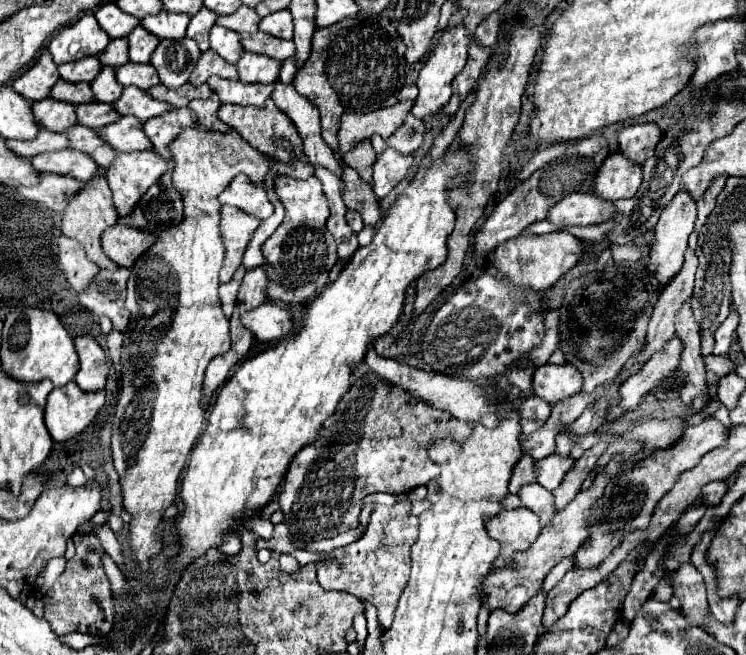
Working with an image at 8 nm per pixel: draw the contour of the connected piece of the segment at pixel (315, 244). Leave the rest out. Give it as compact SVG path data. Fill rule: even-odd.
M314 175L308 179L278 177L276 193L286 207L286 217L282 225L262 245L264 259L274 271L274 281L268 281L266 285L266 297L272 301L300 305L314 299L326 289L326 285L330 283L330 271L338 259L336 243L326 231L330 207L328 199L324 197L322 185Z

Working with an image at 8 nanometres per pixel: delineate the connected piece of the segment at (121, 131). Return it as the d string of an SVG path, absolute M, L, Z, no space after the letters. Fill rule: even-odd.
M126 115L122 121L100 129L100 137L106 139L116 151L152 151L150 139L142 131L142 121L138 117Z

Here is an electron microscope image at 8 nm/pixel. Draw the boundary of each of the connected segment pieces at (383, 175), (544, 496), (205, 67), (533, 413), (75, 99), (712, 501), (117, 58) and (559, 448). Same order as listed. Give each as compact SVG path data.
M394 149L384 151L378 155L378 161L374 163L374 177L372 177L372 189L376 197L386 197L410 171L414 157L406 157L396 153Z
M538 483L532 485L522 485L518 491L518 497L522 501L522 507L534 511L536 515L540 515L540 525L546 527L550 525L556 509L554 509L554 501L552 501L552 493L548 489L544 489Z
M210 49L210 51L202 53L200 61L196 63L196 69L192 71L190 83L194 87L198 87L198 85L206 83L208 77L212 77L212 75L218 75L218 77L224 77L224 79L238 79L238 69L232 63L224 61L216 51Z
M536 395L526 397L526 399L518 405L522 433L532 433L532 431L536 431L536 429L548 419L550 409L552 409L550 403L542 401L540 397L536 397Z
M62 79L54 85L50 97L72 103L72 105L94 101L94 93L90 89L90 83L68 83L68 81L62 81Z
M714 481L714 483L706 485L706 487L702 489L702 499L704 499L704 503L708 503L710 507L718 505L720 499L722 499L722 495L726 493L726 489L728 489L726 481Z
M120 37L120 39L112 39L108 43L108 47L104 49L104 53L98 55L102 65L110 65L110 67L120 67L124 63L128 63L128 39Z
M558 435L556 437L556 453L562 455L562 457L568 457L570 455L570 449L576 447L576 441L574 441L574 435Z

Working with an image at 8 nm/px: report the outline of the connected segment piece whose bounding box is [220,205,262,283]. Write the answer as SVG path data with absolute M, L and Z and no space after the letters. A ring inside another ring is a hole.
M224 205L222 207L222 219L220 219L220 229L222 229L222 237L226 243L226 261L224 267L220 271L220 279L222 283L230 281L236 273L236 269L242 263L244 251L254 235L254 231L260 227L260 219L232 207L232 205Z

